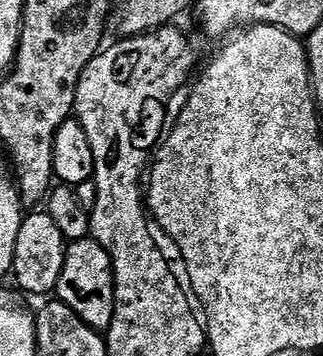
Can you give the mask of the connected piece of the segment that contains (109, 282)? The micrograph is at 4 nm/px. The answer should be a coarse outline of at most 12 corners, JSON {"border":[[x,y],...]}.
{"border":[[90,237],[68,242],[54,289],[85,325],[106,333],[115,270]]}

